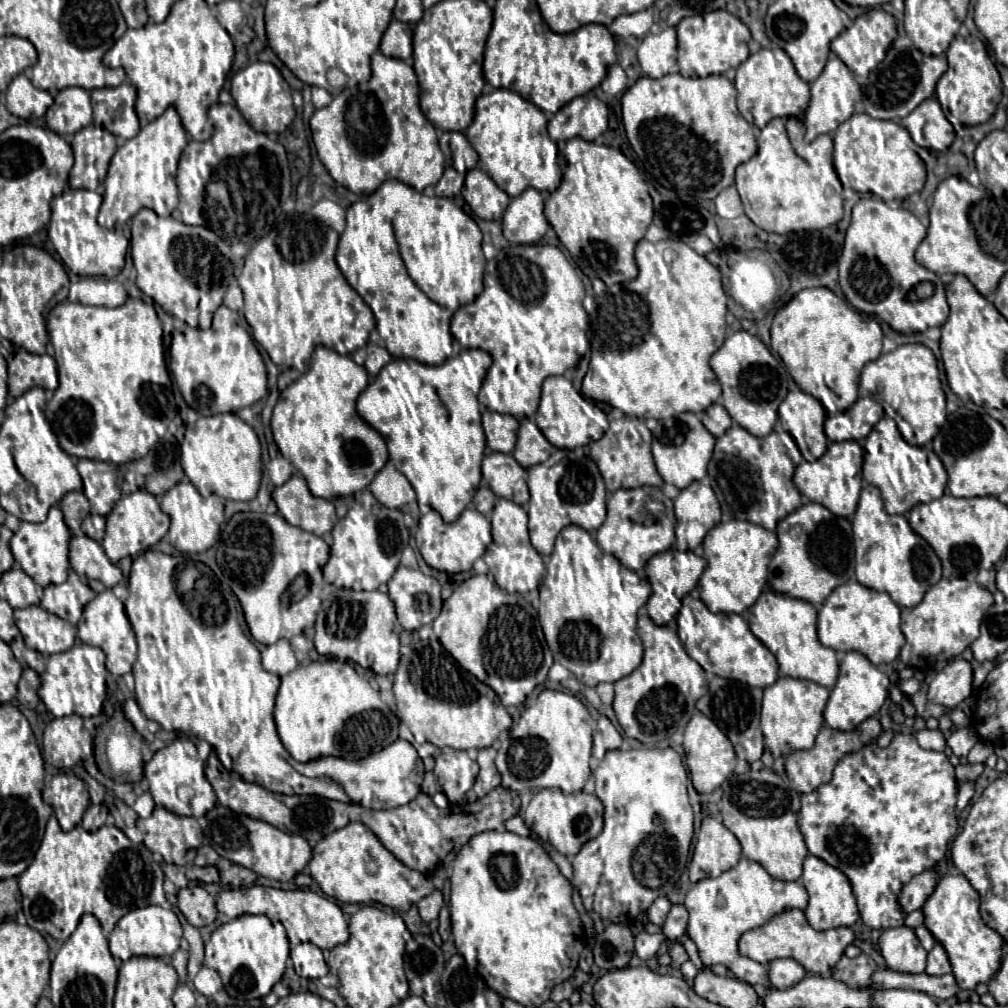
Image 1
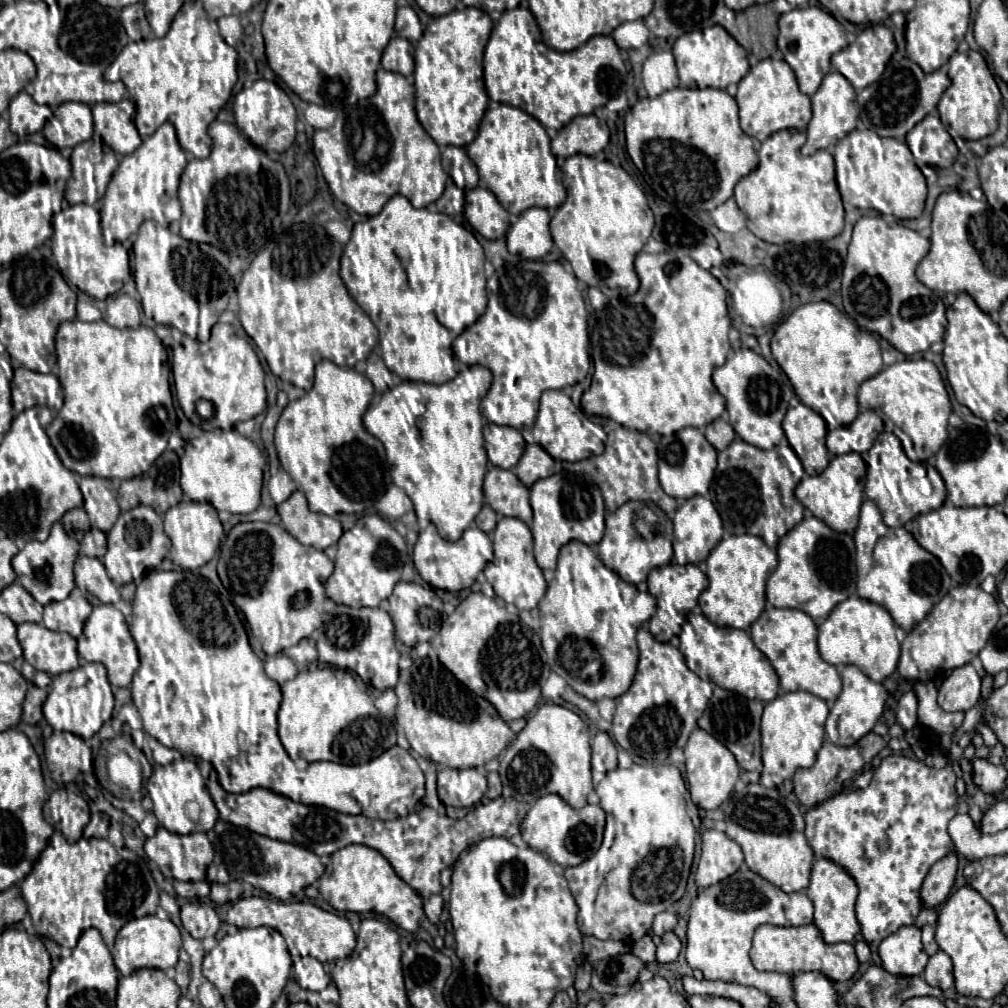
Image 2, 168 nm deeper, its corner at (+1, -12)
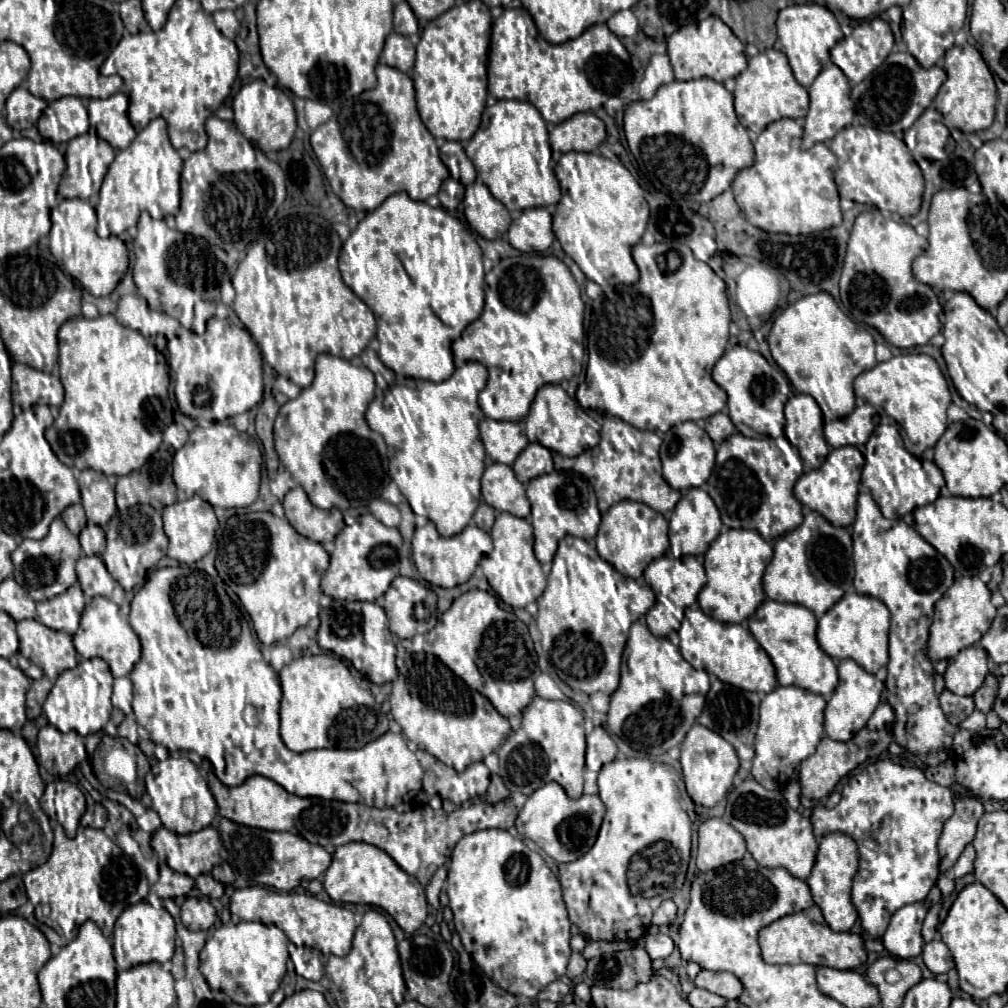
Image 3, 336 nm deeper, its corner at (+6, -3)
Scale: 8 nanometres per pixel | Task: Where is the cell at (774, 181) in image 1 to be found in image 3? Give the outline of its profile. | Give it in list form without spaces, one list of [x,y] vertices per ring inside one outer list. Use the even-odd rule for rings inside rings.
[[[796,120],[773,122],[755,142],[755,164],[743,168],[731,184],[745,218],[765,232],[811,234],[841,224],[839,193],[833,177],[835,156],[825,144],[815,144],[813,150],[803,152],[802,135],[803,128]]]

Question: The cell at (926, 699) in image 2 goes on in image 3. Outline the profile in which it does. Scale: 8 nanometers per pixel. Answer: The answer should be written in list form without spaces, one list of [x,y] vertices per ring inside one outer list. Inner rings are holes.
[[[943,690],[943,694],[939,696],[939,706],[951,724],[959,724],[963,718],[967,718],[975,710],[973,698],[969,696],[963,698],[963,696],[951,694],[949,690]]]

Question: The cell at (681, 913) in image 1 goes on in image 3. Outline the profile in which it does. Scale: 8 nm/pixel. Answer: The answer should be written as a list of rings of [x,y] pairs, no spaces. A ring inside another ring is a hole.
[[[647,934],[647,942],[645,942],[645,950],[647,954],[655,960],[655,958],[667,958],[673,952],[675,944],[671,940],[671,936],[665,934]]]

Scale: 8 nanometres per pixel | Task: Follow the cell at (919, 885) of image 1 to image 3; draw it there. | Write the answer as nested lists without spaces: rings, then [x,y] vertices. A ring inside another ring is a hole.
[[[959,798],[955,804],[955,814],[945,822],[939,848],[939,872],[945,874],[959,858],[963,848],[973,840],[979,818],[983,816],[983,804],[979,798]]]

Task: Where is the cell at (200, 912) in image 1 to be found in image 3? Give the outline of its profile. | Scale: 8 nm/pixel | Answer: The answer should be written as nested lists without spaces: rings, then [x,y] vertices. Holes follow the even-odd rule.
[[[187,898],[181,904],[181,922],[187,930],[209,930],[217,920],[217,912],[207,898]]]

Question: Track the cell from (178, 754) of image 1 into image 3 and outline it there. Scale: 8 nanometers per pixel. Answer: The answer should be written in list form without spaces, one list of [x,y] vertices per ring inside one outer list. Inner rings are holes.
[[[169,756],[167,760],[153,764],[145,776],[145,786],[153,802],[151,808],[159,814],[163,826],[175,834],[197,832],[209,826],[218,813],[207,781],[200,775],[198,767],[185,756]]]

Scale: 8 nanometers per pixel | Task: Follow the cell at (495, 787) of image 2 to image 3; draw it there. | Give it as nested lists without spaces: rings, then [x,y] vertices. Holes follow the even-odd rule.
[[[491,774],[491,784],[489,784],[489,790],[487,790],[487,800],[489,802],[499,802],[499,798],[507,798],[509,790],[505,788],[503,780],[497,776],[497,774]]]

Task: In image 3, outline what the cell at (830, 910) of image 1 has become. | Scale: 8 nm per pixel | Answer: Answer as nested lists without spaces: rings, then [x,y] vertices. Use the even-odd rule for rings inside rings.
[[[827,834],[819,842],[815,866],[807,878],[813,902],[821,908],[827,926],[833,932],[849,932],[857,920],[857,910],[851,904],[851,882],[857,872],[857,844],[843,834]]]

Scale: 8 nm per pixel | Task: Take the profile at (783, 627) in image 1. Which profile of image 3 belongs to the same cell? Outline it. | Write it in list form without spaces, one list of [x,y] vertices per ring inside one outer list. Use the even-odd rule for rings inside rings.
[[[765,600],[757,608],[757,612],[749,618],[749,630],[755,636],[755,640],[763,646],[763,650],[769,654],[777,670],[779,684],[799,686],[815,694],[821,694],[823,698],[829,698],[837,686],[837,666],[819,648],[815,640],[815,628],[817,628],[817,620],[811,610],[799,604],[787,604],[775,600]]]

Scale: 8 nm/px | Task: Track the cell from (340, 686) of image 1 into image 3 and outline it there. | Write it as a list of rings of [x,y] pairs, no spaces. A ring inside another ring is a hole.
[[[321,590],[317,616],[311,618],[307,622],[307,626],[297,628],[289,638],[279,642],[279,644],[289,644],[291,653],[296,656],[291,664],[287,664],[279,672],[279,682],[281,682],[281,690],[283,690],[281,710],[279,710],[281,738],[291,752],[307,752],[307,750],[315,750],[315,748],[345,748],[345,750],[347,748],[363,748],[365,744],[377,740],[379,736],[383,736],[389,730],[387,716],[381,712],[381,706],[375,702],[376,690],[380,689],[381,685],[372,683],[359,673],[352,674],[349,663],[345,663],[347,661],[322,650],[317,643],[316,631],[321,624],[321,612],[331,606],[330,601],[332,599]]]

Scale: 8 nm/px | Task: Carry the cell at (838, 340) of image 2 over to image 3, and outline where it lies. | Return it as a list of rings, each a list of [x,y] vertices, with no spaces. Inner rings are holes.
[[[827,292],[803,296],[787,306],[775,318],[767,342],[773,360],[795,390],[813,396],[827,422],[843,418],[855,408],[853,380],[877,364],[873,336],[865,326],[853,322]]]

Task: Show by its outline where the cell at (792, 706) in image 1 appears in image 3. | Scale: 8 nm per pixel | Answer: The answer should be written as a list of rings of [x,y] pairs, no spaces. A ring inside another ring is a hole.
[[[777,686],[759,706],[759,728],[755,736],[753,778],[769,790],[783,790],[801,760],[811,756],[823,736],[825,700],[797,686]]]

